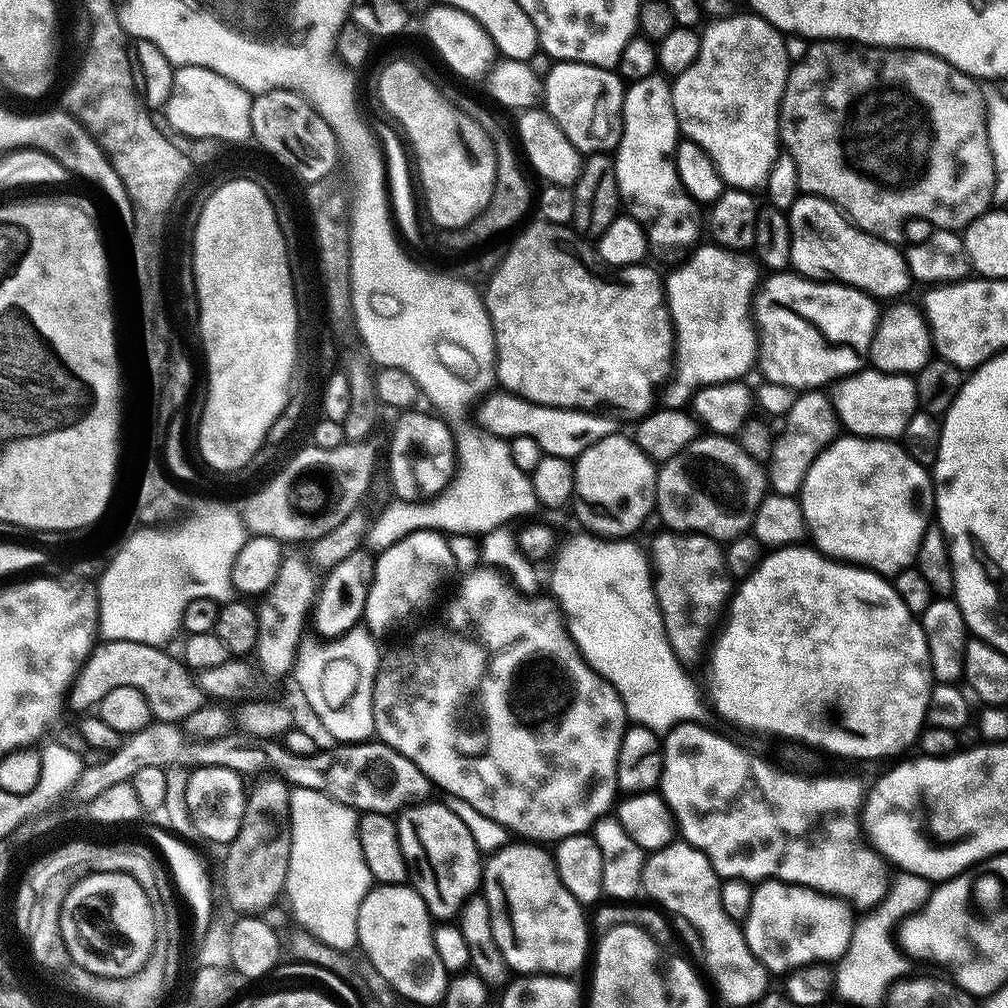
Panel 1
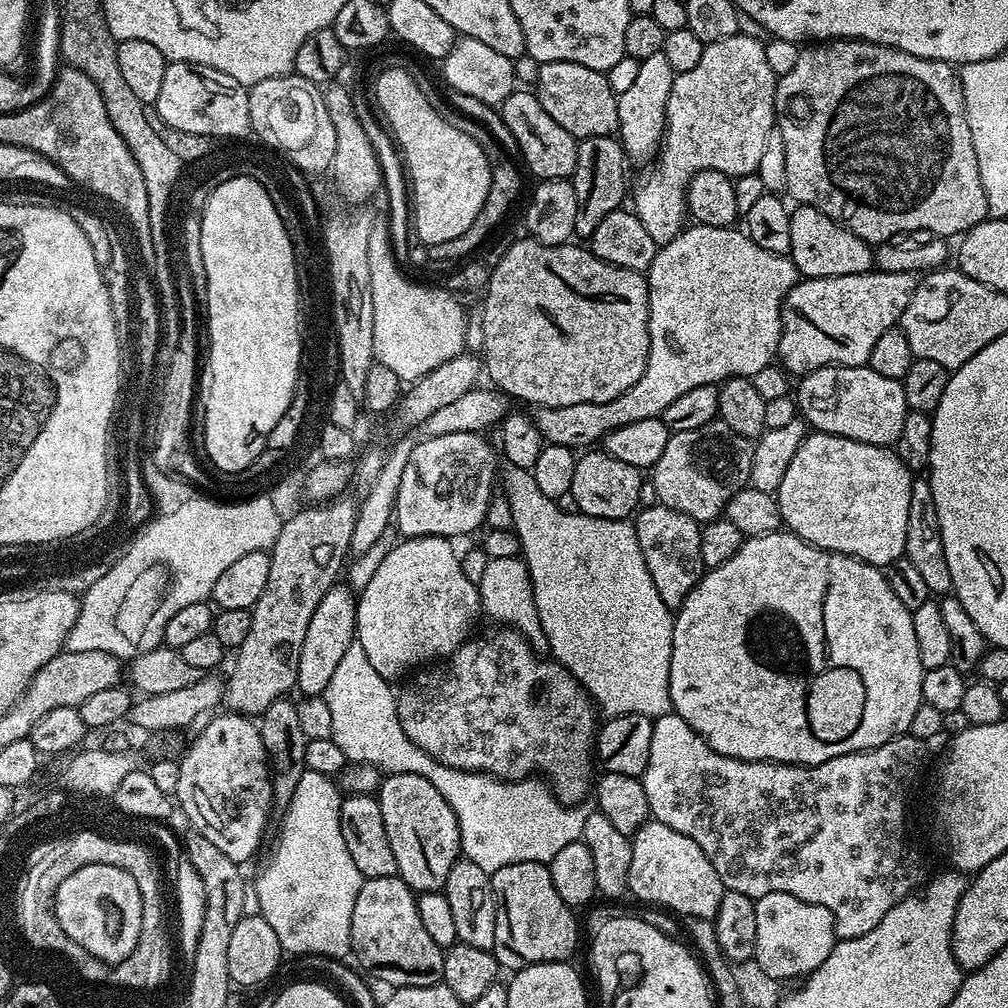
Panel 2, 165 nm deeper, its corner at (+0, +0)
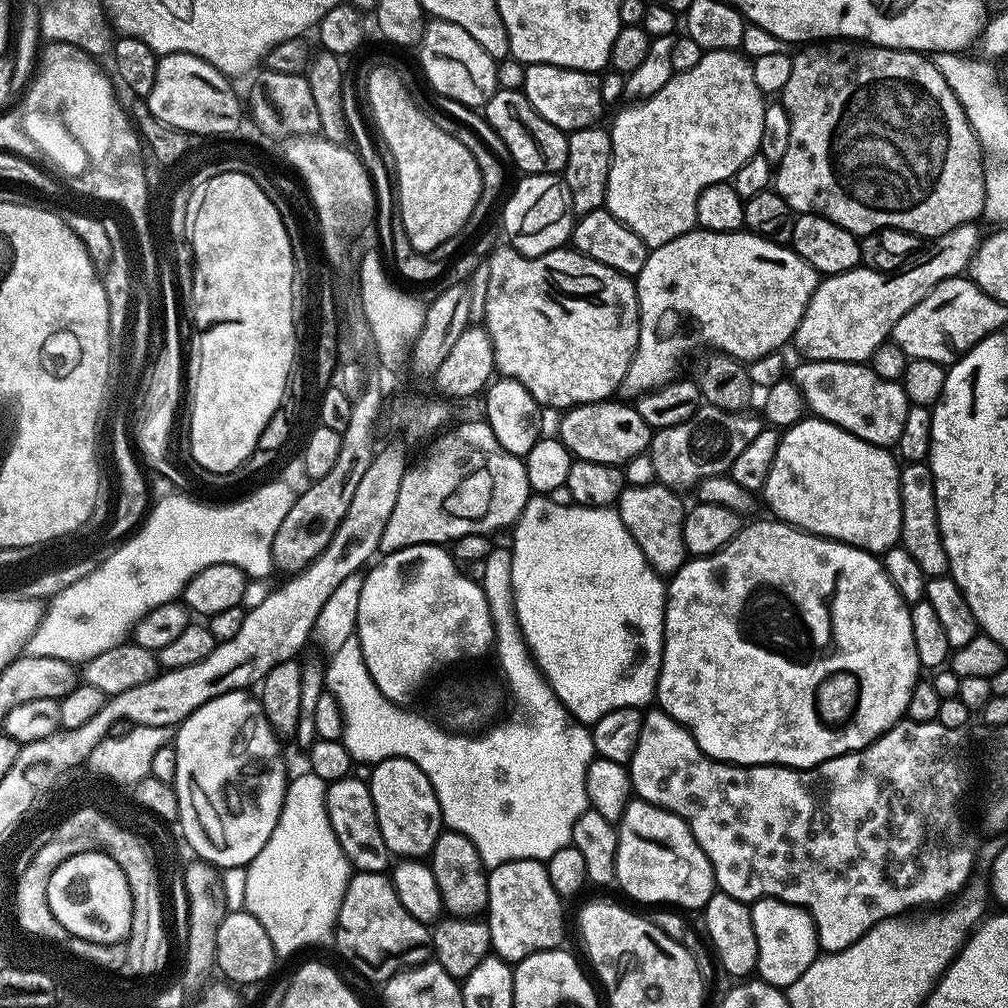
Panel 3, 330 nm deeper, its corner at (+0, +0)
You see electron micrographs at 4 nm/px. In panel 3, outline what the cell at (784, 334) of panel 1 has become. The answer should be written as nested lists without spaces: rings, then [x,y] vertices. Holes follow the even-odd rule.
[[[975,223],[963,224],[935,237],[925,252],[913,258],[909,268],[901,266],[891,274],[857,266],[837,276],[824,276],[802,314],[802,322],[796,327],[794,345],[804,355],[801,357],[808,360],[871,361],[874,350],[891,337],[902,314],[914,310],[936,284],[961,275],[971,265],[972,255],[982,243],[982,235],[976,227]]]

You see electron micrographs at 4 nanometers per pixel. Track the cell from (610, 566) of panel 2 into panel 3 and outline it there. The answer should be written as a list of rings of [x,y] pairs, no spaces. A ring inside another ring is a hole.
[[[536,494],[524,507],[511,533],[512,602],[520,633],[549,687],[574,719],[591,726],[610,710],[643,709],[648,706],[644,704],[653,703],[664,653],[666,584],[626,530],[615,507],[583,508],[563,503]]]

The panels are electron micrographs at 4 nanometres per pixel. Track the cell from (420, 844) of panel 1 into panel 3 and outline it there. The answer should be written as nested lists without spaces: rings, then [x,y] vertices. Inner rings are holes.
[[[386,758],[371,765],[370,772],[372,777],[367,777],[366,783],[389,853],[396,858],[427,857],[442,831],[438,798],[434,786],[430,786],[430,778],[406,758]]]

